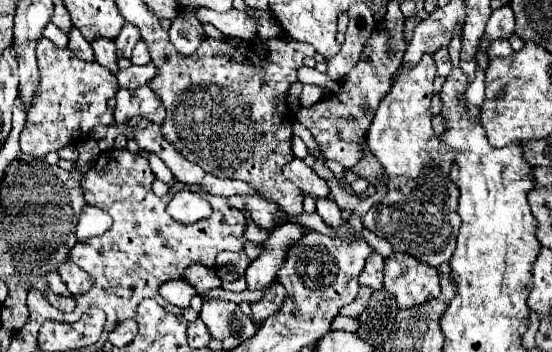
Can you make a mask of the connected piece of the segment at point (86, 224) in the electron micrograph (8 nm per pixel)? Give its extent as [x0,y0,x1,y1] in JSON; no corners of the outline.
[77,208,111,242]

